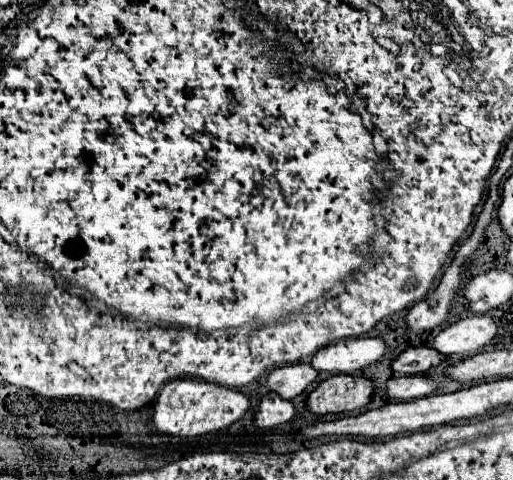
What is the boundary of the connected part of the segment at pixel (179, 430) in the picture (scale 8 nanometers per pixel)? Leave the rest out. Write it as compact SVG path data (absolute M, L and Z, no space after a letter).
M173 379L161 389L155 401L153 423L165 435L197 437L197 435L205 435L205 433L229 427L231 423L239 421L249 411L249 407L251 407L251 401L241 391L221 387L217 383L197 381L197 379Z

